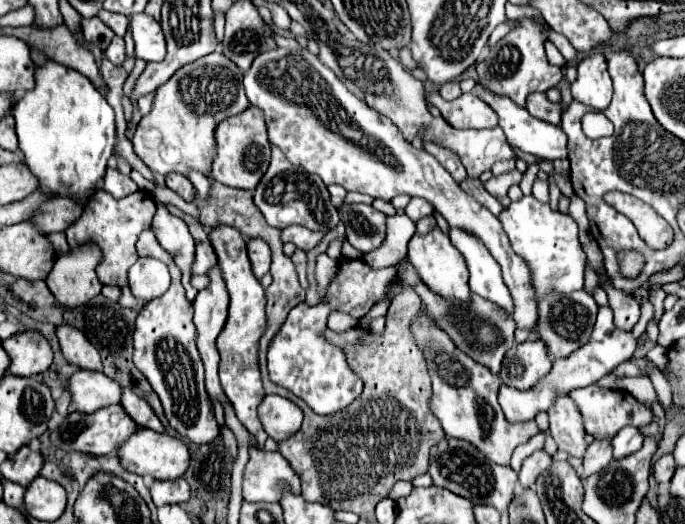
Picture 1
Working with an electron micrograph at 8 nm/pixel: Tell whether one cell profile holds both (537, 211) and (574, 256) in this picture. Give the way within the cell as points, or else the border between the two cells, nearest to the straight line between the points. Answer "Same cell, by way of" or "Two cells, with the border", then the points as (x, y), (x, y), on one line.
Same cell, by way of (552, 250)

